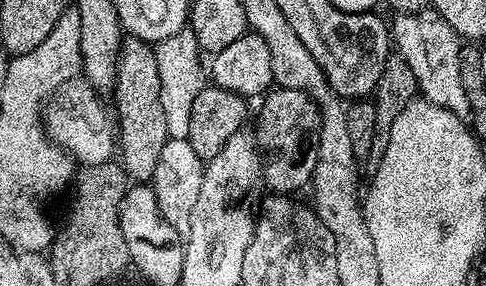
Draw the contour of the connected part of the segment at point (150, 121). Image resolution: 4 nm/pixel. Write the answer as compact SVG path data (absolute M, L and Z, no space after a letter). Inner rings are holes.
M128 35L123 38L120 56L116 59L114 94L116 93L115 112L118 114L118 157L125 173L136 183L151 182L154 167L158 167L158 155L169 138L159 94L158 61L155 53L155 48L149 42Z

